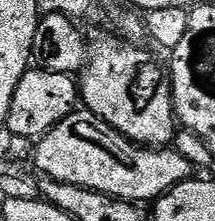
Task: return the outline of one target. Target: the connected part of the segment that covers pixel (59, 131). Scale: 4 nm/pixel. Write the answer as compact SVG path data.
M76 111L61 119L49 132L38 138L33 149L33 161L40 169L43 177L51 177L61 183L69 183L77 187L92 189L110 197L120 197L123 201L132 203L154 202L156 199L169 192L175 185L188 180L192 176L191 161L174 153L171 147L144 147L130 141L123 133L119 133L109 123L105 123L96 113Z

